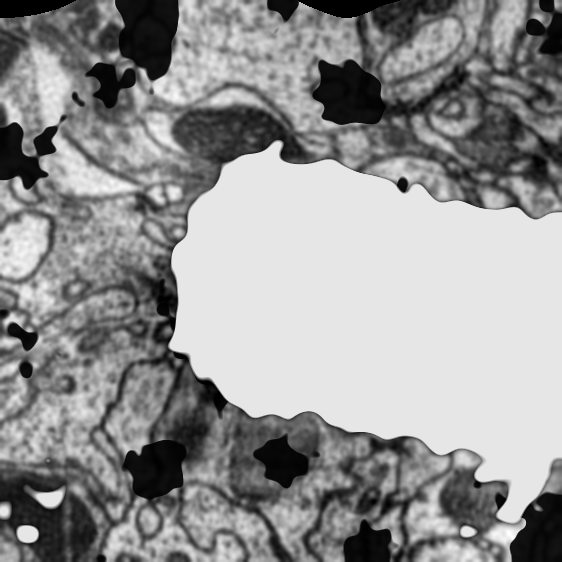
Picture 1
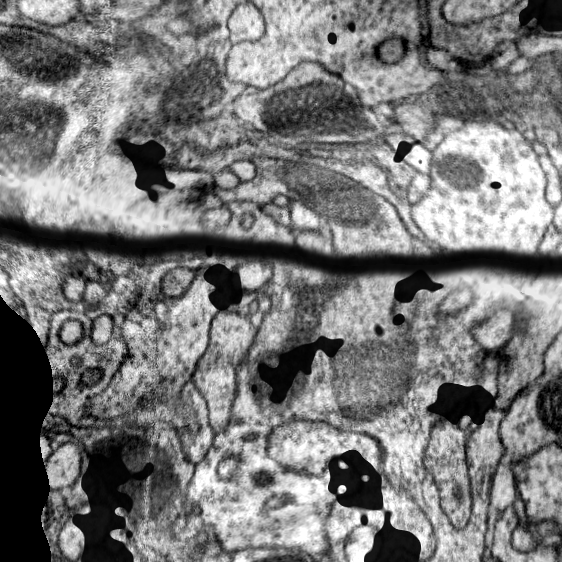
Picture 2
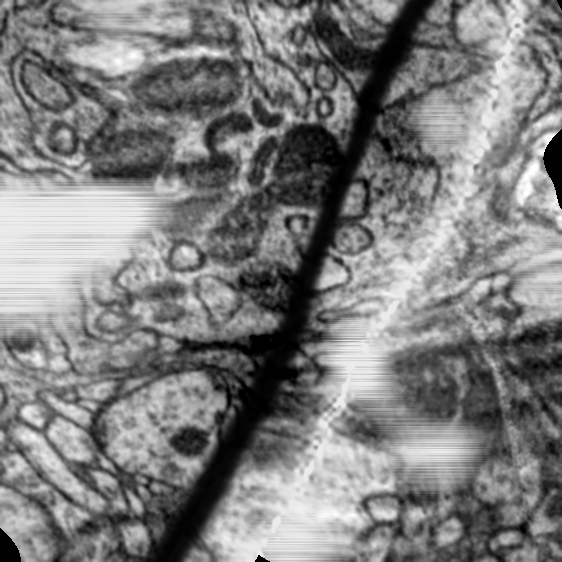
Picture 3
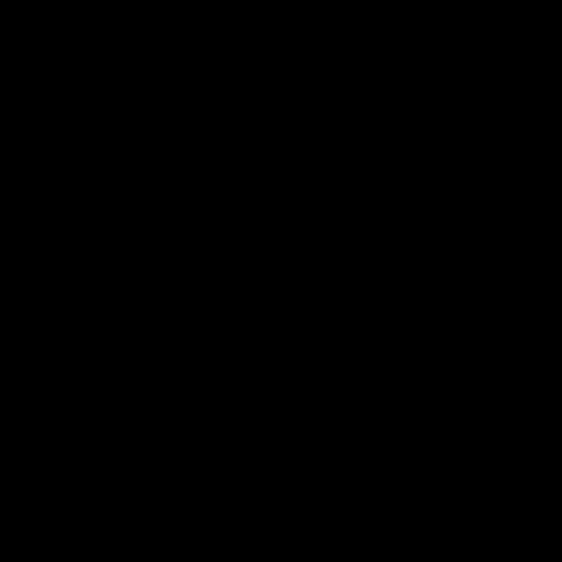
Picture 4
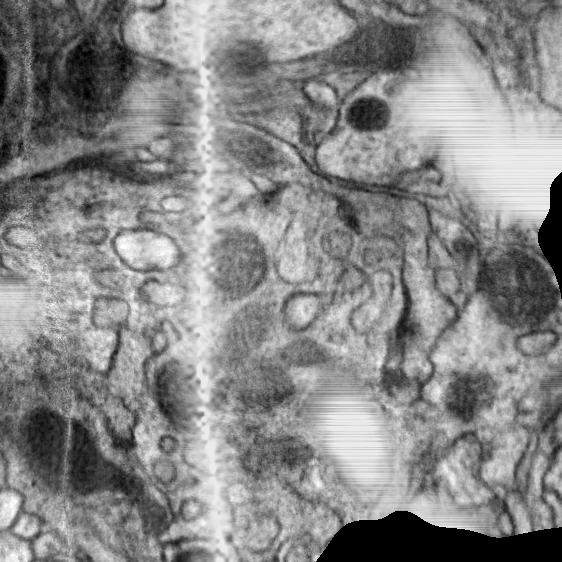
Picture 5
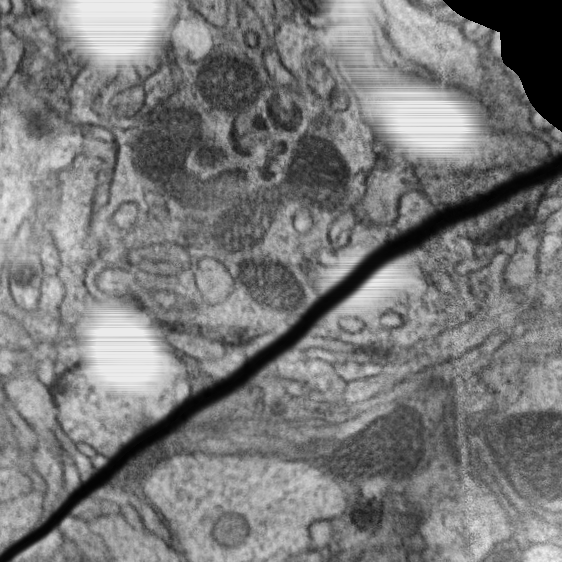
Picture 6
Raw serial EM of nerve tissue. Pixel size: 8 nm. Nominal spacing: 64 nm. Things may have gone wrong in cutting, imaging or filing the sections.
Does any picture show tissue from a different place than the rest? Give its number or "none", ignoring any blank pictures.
none

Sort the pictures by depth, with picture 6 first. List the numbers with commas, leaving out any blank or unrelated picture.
6, 3, 5, 2, 1

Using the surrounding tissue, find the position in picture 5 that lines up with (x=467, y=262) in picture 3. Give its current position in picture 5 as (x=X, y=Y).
(x=1, y=213)

